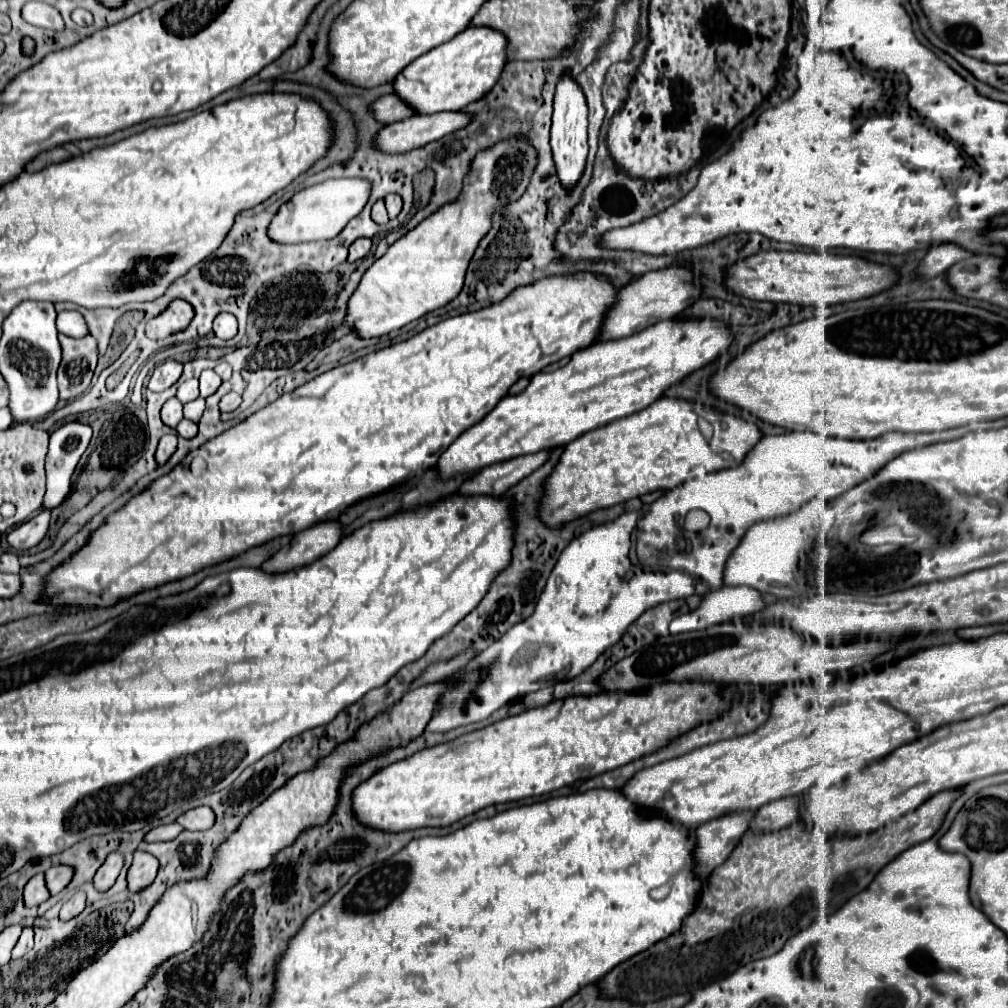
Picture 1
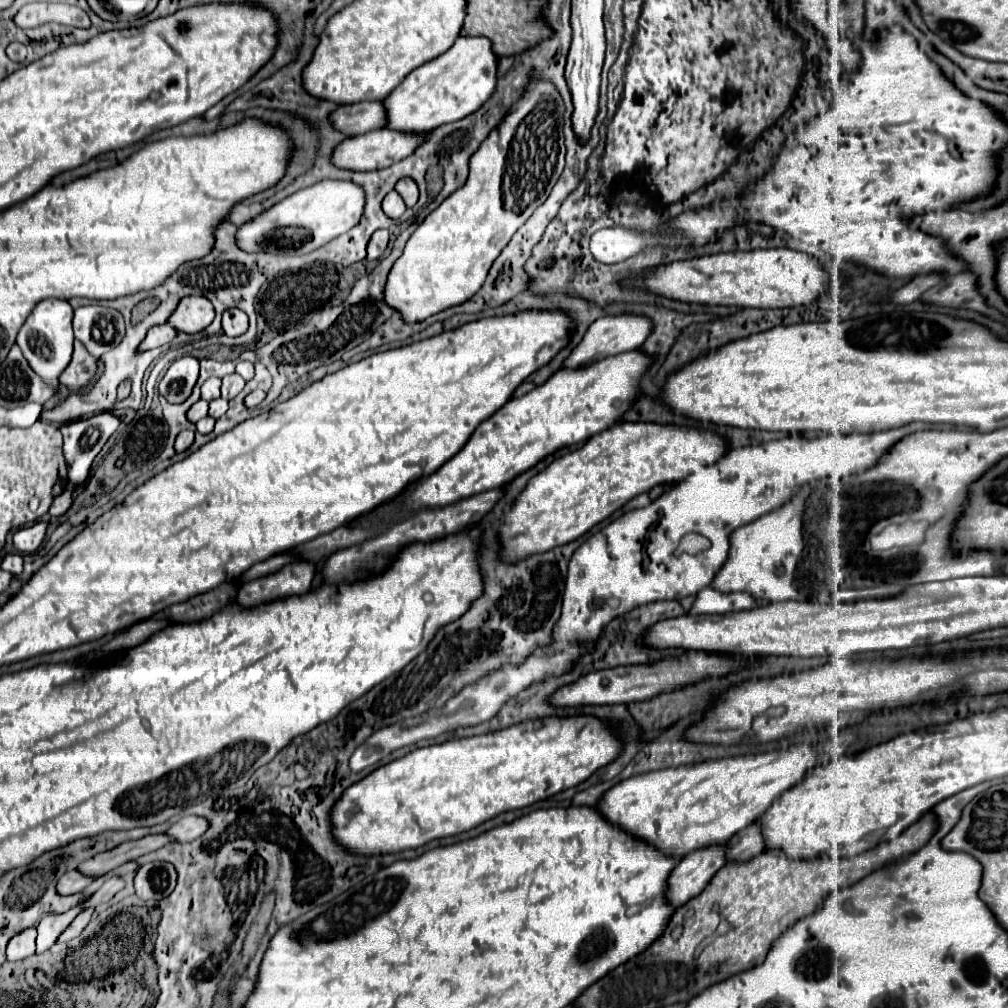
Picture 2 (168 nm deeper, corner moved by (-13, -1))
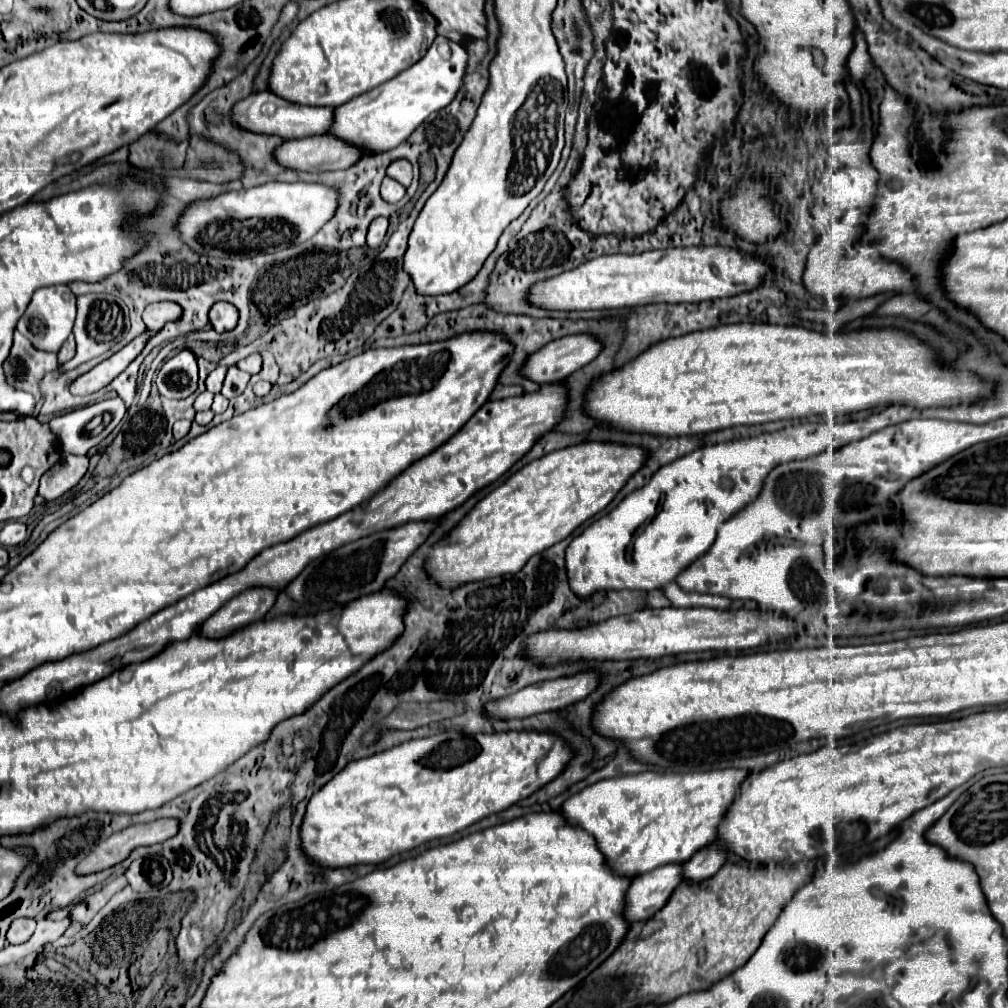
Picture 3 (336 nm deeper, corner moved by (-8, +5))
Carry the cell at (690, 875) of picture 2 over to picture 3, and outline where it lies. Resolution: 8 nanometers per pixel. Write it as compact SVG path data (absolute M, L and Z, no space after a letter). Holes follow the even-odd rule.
M668 864L632 878L626 890L624 918L628 922L652 918L652 914L656 914L666 904L672 890L682 882L680 874L682 874L680 864L674 866Z

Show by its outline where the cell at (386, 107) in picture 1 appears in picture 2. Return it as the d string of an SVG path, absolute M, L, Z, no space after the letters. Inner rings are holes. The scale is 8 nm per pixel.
M361 102L361 104L349 104L339 106L333 116L333 126L341 130L347 136L365 134L377 128L387 126L387 110L383 102Z

